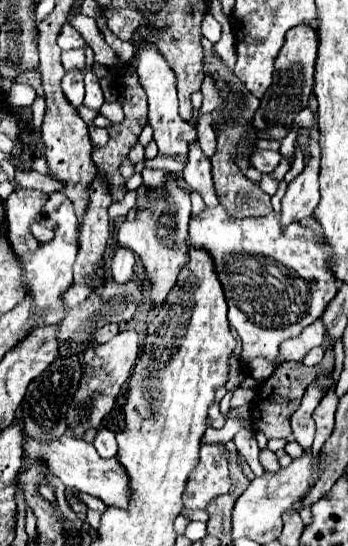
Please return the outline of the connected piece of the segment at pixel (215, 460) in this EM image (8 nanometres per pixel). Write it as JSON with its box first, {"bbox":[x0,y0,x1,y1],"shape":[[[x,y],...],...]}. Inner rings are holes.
{"bbox":[184,444,228,508],"shape":[[[200,444],[200,462],[190,472],[184,490],[184,508],[206,508],[214,498],[228,494],[228,450],[226,444]]]}

